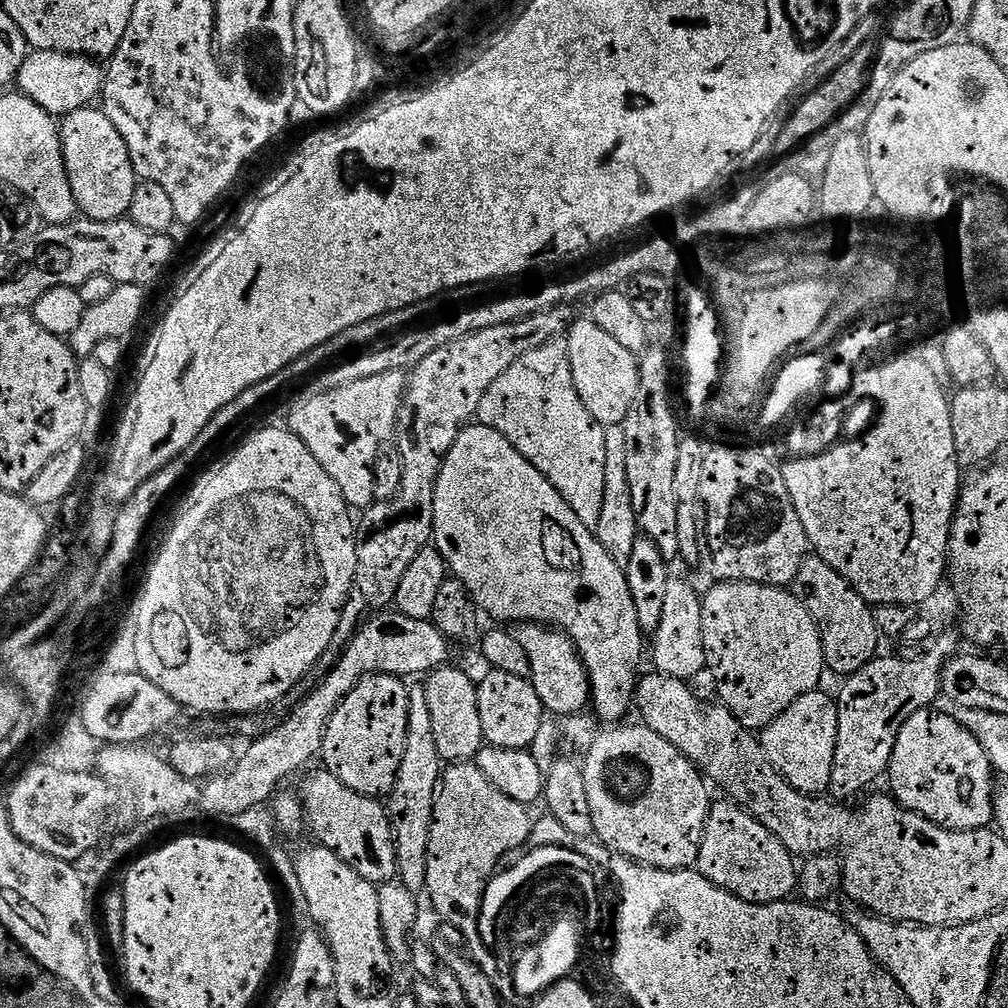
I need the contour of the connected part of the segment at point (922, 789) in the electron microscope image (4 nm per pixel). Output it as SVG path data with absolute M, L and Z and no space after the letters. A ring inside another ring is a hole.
M932 708L920 710L905 720L886 771L886 778L890 780L889 791L897 803L944 828L960 831L985 828L993 821L992 799L996 786L992 776L994 769L980 742L956 720Z

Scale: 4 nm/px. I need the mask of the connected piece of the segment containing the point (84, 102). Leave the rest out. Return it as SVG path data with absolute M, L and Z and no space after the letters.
M37 47L29 51L14 84L19 91L28 96L50 115L63 118L74 110L89 107L92 100L104 90L105 69L100 68L95 59L74 52L55 52L52 48Z

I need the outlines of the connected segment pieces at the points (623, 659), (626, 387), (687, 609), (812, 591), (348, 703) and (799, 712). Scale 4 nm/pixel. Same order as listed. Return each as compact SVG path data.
M465 427L461 431L460 436L454 442L454 446L446 454L436 479L434 510L432 511L432 540L434 541L434 548L440 552L442 559L447 564L447 571L455 579L460 580L462 586L466 586L466 590L471 594L477 609L483 615L485 612L486 615L493 616L496 620L510 620L509 622L532 621L536 624L555 626L557 629L567 633L567 636L572 640L574 647L579 652L580 660L584 663L585 670L588 672L589 686L591 688L591 707L596 707L597 714L604 719L604 722L623 721L627 717L624 715L630 712L630 705L634 700L634 689L638 679L636 659L639 658L640 651L643 648L645 651L646 648L646 638L640 629L638 616L635 614L634 602L631 601L630 587L627 586L627 579L624 577L624 568L617 560L610 558L610 554L606 554L602 542L598 542L595 531L582 526L582 522L578 519L578 514L574 514L574 510L570 510L570 506L562 498L562 494L558 494L558 490L554 490L554 486L550 486L550 482L544 475L534 466L530 466L530 462L526 462L526 458L522 458L522 454L518 454L518 450L514 450L514 446L510 446L510 442L506 437L498 434L498 430L493 428L472 427Z
M591 318L573 319L566 329L566 343L570 358L570 374L574 374L574 390L578 390L582 406L586 406L586 410L590 410L590 414L602 426L623 424L638 394L640 365L637 353L626 350L626 346L621 346L616 339L610 338L610 334L606 334L606 330L602 330L602 326L598 326Z
M669 579L663 599L662 618L650 636L650 652L655 671L665 672L685 682L705 671L708 659L702 638L702 596L684 580Z
M809 554L798 566L798 574L794 574L790 591L793 596L806 606L820 631L820 642L824 651L824 663L841 674L858 671L865 663L877 655L876 644L872 639L877 639L876 623L872 617L872 608L867 600L859 594L842 578L821 556Z
M377 674L359 680L350 690L342 703L336 707L328 720L324 741L320 747L323 767L327 768L342 786L350 786L363 796L386 798L394 790L394 782L398 778L398 766L402 766L402 754L406 750L406 734L408 733L408 694L409 685L401 677Z
M824 690L799 696L774 722L759 733L758 739L768 761L780 771L794 790L809 794L829 791L831 767L834 766L835 742L838 738L838 714L836 700Z

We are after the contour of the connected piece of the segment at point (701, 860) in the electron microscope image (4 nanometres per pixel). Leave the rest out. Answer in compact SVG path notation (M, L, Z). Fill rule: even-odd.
M735 802L713 803L708 810L706 826L700 843L700 853L695 867L700 875L711 884L717 884L722 890L734 894L751 904L773 904L779 900L789 899L798 888L798 864L793 853L786 850L786 846L766 826L758 823L749 812L744 811Z

